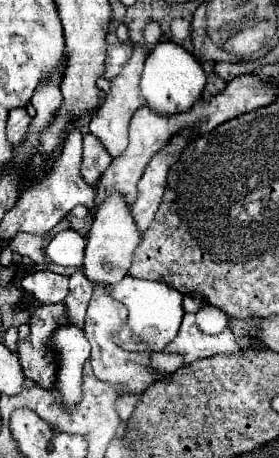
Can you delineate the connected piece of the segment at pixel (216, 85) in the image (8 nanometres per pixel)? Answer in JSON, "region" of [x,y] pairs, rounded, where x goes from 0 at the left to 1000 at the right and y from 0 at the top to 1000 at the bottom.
{"region":[[[746,135],[746,144],[731,144],[731,157],[738,157],[738,188],[731,188],[724,210],[738,205],[731,214],[760,214],[760,210],[789,205],[789,197],[803,197],[810,179],[789,166],[767,162],[767,140],[760,135]]]}

